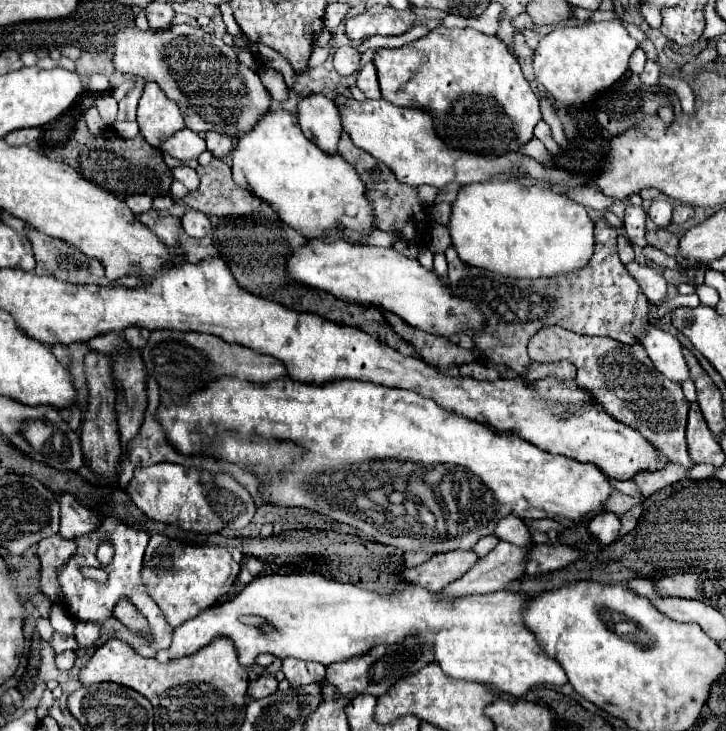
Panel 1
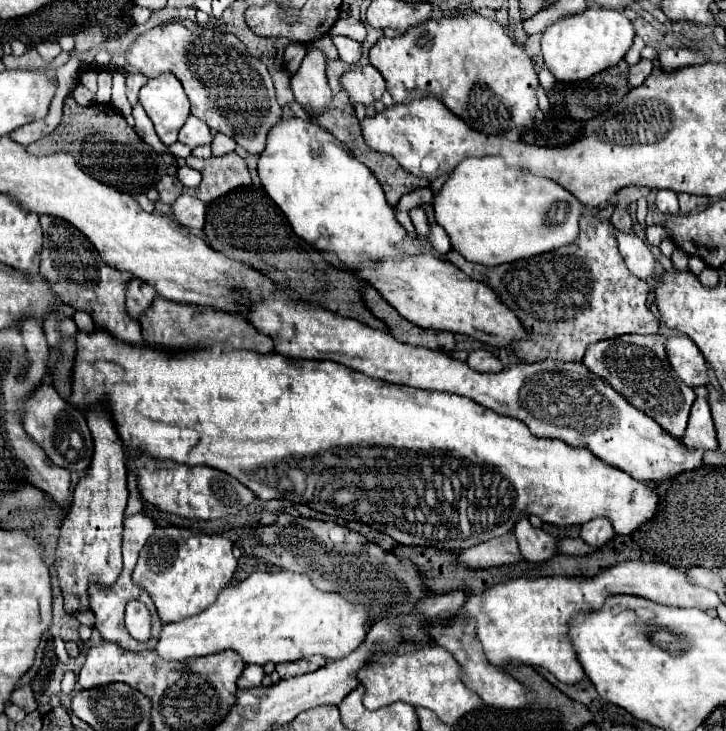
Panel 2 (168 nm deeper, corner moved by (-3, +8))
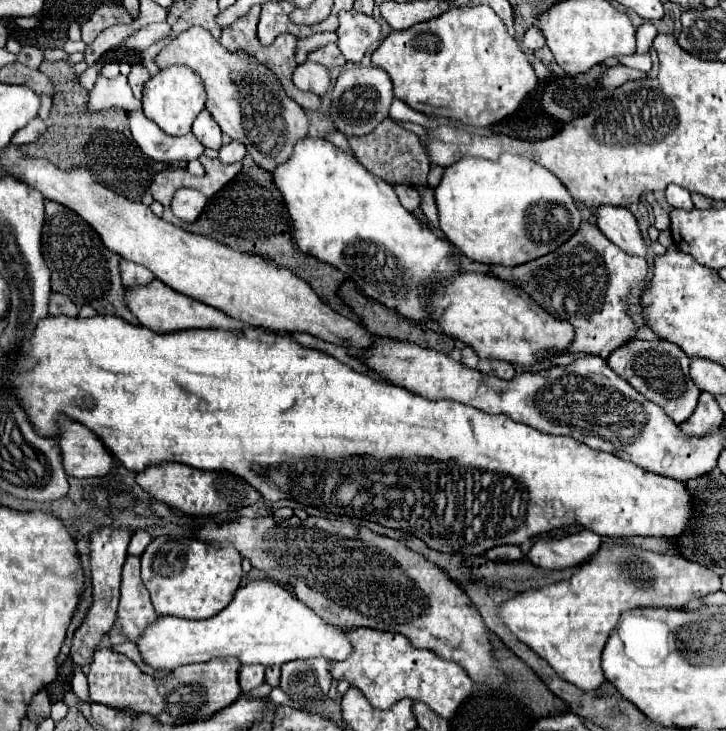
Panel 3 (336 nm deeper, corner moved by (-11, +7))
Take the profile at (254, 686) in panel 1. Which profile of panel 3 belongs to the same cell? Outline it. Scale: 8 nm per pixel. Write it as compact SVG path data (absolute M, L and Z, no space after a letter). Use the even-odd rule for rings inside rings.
M259 664L253 666L241 666L239 668L239 684L243 692L249 692L253 688L257 688L259 684L263 684L265 680L265 668Z

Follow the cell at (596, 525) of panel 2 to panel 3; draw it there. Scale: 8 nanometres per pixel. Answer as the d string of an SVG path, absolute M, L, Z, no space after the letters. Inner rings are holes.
M581 530L579 534L561 540L539 540L529 550L527 558L531 564L543 570L565 570L585 562L601 546L601 536L591 530Z

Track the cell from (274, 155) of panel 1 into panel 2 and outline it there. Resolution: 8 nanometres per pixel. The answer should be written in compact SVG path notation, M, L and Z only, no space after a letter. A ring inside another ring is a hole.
M291 117L281 119L277 125L273 125L271 133L267 135L267 145L257 157L257 173L265 193L285 213L293 231L311 247L337 253L341 265L347 269L357 265L355 259L359 259L359 255L375 261L381 257L397 257L399 253L413 255L423 251L421 241L413 241L397 223L393 207L387 205L383 189L379 181L375 181L375 177L369 173L367 165L357 161L331 133L327 133L317 123Z

